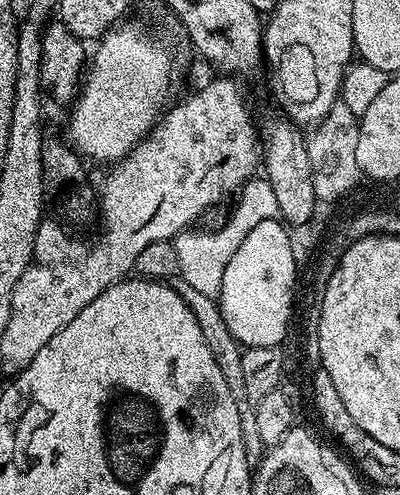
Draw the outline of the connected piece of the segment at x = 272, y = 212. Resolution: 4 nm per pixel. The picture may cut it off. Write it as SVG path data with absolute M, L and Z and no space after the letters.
M253 178L239 189L238 197L240 201L236 204L236 209L228 216L228 221L221 228L216 228L213 232L196 232L197 230L185 230L172 240L174 250L178 254L178 266L180 267L179 277L190 282L199 293L208 296L219 297L222 286L222 274L226 274L226 262L242 246L242 238L258 226L258 222L275 220L280 216L278 210L278 198L274 198L274 190L268 184L267 179Z

